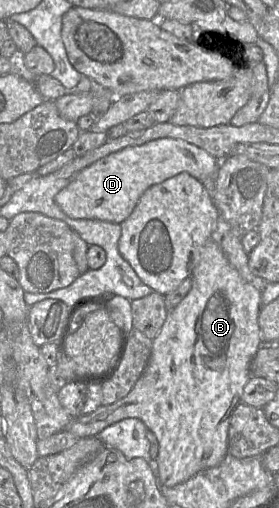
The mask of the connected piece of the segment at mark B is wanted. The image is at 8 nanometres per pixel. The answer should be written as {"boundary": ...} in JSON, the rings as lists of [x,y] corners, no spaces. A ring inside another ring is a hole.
{"boundary":[[[211,239],[200,251],[198,265],[191,273],[192,286],[187,295],[169,310],[166,319],[156,337],[152,340],[151,353],[146,368],[139,379],[134,384],[130,392],[123,398],[110,405],[101,405],[95,411],[82,415],[67,426],[66,431],[79,438],[97,436],[103,429],[120,420],[126,418],[140,419],[147,429],[151,430],[159,443],[159,451],[156,458],[161,482],[168,487],[173,487],[187,481],[198,472],[219,465],[225,458],[228,451],[228,427],[231,414],[234,408],[241,402],[243,388],[250,378],[250,363],[257,350],[262,345],[260,328],[258,325],[258,315],[261,309],[261,291],[244,281],[237,270],[229,263],[220,247]]]}

